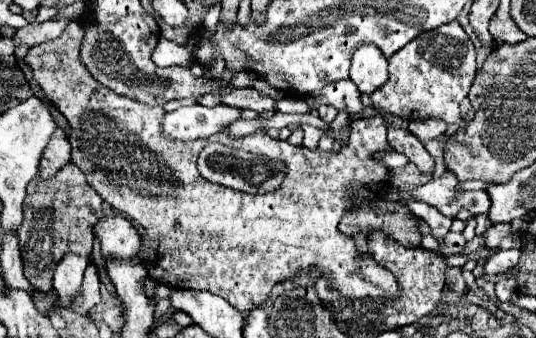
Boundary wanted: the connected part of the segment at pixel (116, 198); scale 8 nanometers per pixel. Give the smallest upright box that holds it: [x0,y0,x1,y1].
[26,22,398,312]

